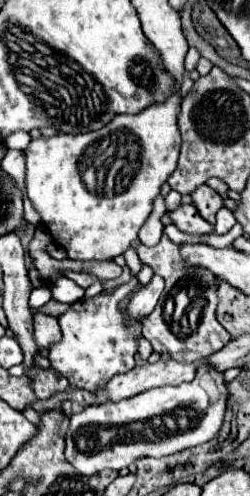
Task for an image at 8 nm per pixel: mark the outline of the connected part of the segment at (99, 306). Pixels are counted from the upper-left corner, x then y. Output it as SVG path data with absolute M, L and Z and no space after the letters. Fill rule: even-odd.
M153 276L153 280L133 294L129 304L129 316L133 320L133 326L123 324L123 312L119 310L119 302L131 294L137 286L137 278L129 280L127 284L119 286L113 294L97 294L93 298L81 298L71 308L59 316L59 324L63 330L63 338L49 348L49 362L55 372L65 376L73 388L81 388L87 392L97 392L99 388L105 388L107 382L115 374L129 372L135 366L135 354L137 354L137 334L141 332L139 318L153 312L165 284L161 276Z

